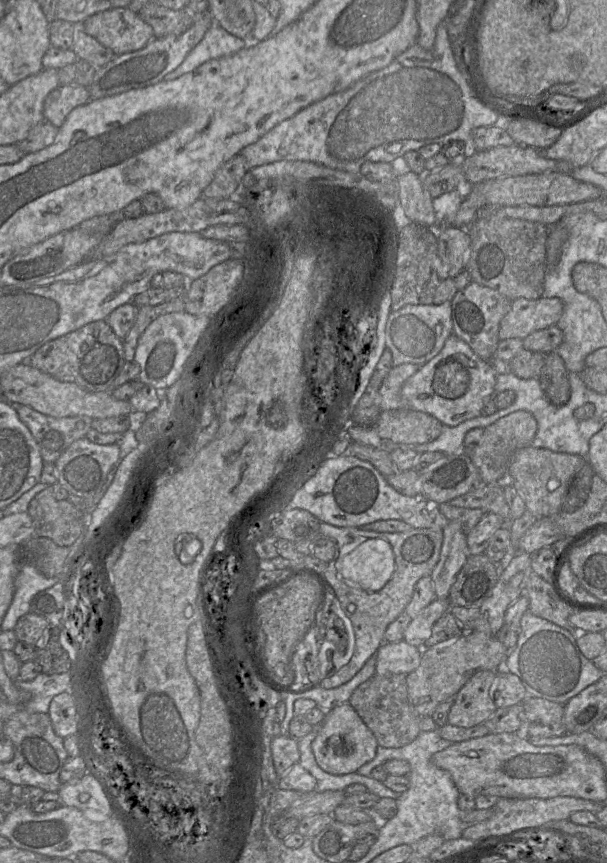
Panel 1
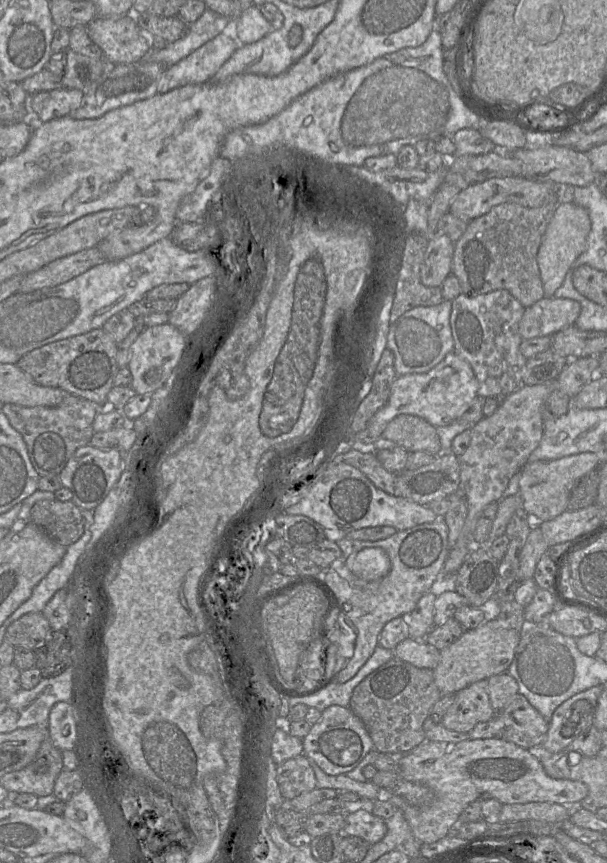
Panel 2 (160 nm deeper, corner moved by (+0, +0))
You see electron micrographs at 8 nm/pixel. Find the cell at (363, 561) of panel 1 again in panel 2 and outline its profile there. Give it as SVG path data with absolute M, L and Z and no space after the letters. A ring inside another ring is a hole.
M379 547L364 548L358 551L351 565L351 571L366 581L384 577L390 568L391 561L388 554Z

